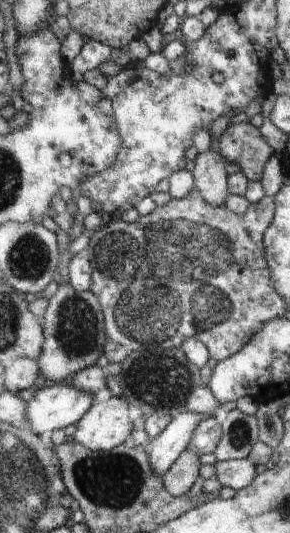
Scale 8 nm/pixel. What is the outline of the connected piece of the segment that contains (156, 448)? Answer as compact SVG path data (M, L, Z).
M191 411L175 414L166 429L147 446L150 463L158 475L164 475L188 449L203 418Z

